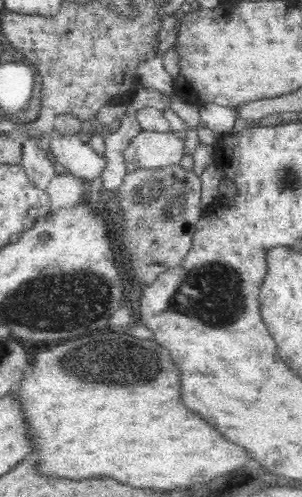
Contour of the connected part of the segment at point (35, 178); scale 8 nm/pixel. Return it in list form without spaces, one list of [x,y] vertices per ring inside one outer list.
[[[28,137],[23,143],[21,164],[25,168],[26,176],[37,189],[47,189],[54,178],[55,168],[47,158],[47,147],[43,140]]]

